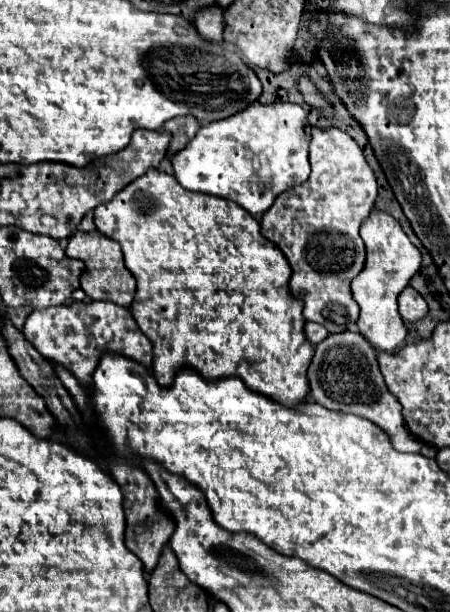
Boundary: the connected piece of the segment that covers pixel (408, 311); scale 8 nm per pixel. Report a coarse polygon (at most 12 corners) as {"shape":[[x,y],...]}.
{"shape":[[407,286],[399,294],[399,314],[415,322],[427,314],[423,296]]}

